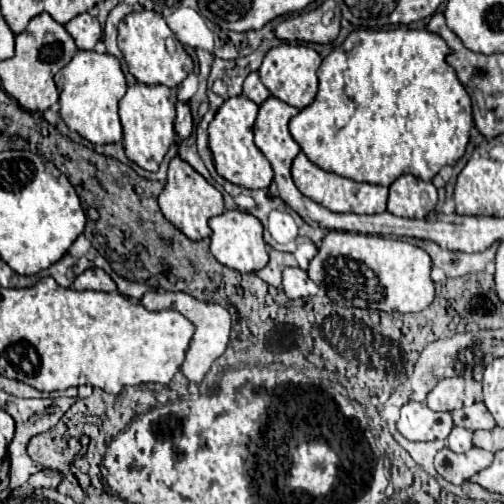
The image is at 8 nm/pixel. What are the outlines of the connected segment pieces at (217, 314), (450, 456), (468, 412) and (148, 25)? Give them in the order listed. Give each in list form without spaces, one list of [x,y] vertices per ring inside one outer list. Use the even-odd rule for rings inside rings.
[[[148,291],[142,301],[140,301],[148,311],[162,311],[162,309],[176,309],[182,313],[186,319],[190,319],[196,325],[196,333],[192,337],[190,349],[186,351],[186,361],[182,365],[182,373],[192,381],[192,383],[202,383],[204,375],[208,373],[210,365],[224,355],[228,341],[230,341],[230,331],[232,331],[232,317],[222,305],[214,303],[204,303],[194,299],[188,293],[168,293],[168,291]]]
[[[474,447],[472,451],[462,453],[454,453],[450,449],[442,449],[436,453],[434,465],[438,475],[442,475],[446,481],[454,483],[454,485],[462,485],[468,479],[474,479],[484,467],[488,467],[492,463],[492,453],[480,447]]]
[[[472,403],[472,405],[468,405],[468,407],[456,409],[456,411],[452,413],[452,419],[454,419],[454,425],[464,427],[464,429],[470,429],[470,431],[496,427],[494,417],[490,415],[490,411],[486,409],[484,403]]]
[[[140,11],[126,15],[118,25],[118,47],[128,63],[130,73],[146,85],[174,87],[192,71],[192,59],[181,43],[173,39],[174,33],[166,25],[164,17],[156,11]],[[176,46],[176,48],[175,48]]]

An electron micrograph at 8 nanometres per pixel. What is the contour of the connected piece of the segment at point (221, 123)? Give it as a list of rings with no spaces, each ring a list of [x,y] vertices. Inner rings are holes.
[[[246,95],[230,97],[218,109],[214,121],[208,127],[208,143],[214,155],[214,165],[218,175],[230,183],[246,189],[266,189],[272,183],[272,167],[264,153],[254,145],[254,123],[258,115],[258,105]]]

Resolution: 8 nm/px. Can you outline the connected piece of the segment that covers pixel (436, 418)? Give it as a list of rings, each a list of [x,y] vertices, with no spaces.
[[[408,401],[400,409],[400,419],[396,423],[398,431],[412,442],[436,441],[447,446],[447,438],[454,425],[450,425],[450,413],[436,413],[426,407],[426,403]]]

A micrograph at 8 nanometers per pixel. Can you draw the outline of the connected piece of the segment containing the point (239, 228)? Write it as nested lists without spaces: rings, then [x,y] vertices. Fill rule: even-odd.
[[[238,209],[224,211],[222,215],[212,217],[208,221],[208,225],[212,229],[210,251],[222,265],[236,269],[236,271],[242,271],[242,273],[248,273],[248,271],[254,273],[254,271],[260,271],[268,263],[268,249],[262,239],[262,223],[252,213],[244,213]]]

